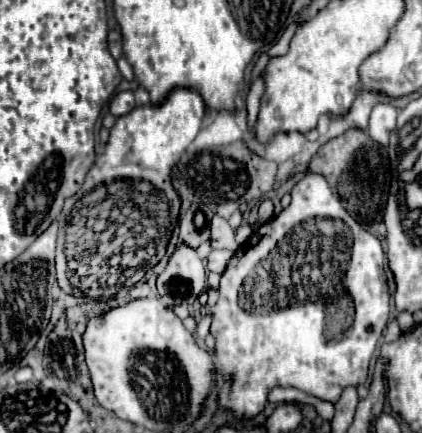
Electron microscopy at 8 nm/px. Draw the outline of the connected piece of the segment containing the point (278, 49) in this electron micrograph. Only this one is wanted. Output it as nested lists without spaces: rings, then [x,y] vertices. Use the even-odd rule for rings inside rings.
[[[293,21],[293,23],[283,31],[283,35],[279,37],[279,41],[271,45],[269,55],[271,55],[271,57],[275,57],[275,55],[285,55],[285,53],[289,51],[289,43],[291,43],[295,31],[297,31],[297,21]]]

